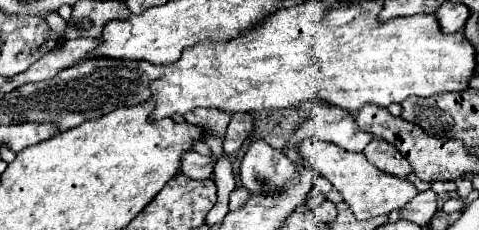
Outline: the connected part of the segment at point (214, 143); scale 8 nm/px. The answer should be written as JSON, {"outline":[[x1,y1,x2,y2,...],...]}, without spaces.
{"outline":[[197,108,185,114,184,118,192,124,205,124,204,143,215,156,223,154,222,143,231,119,228,113,218,109]]}

